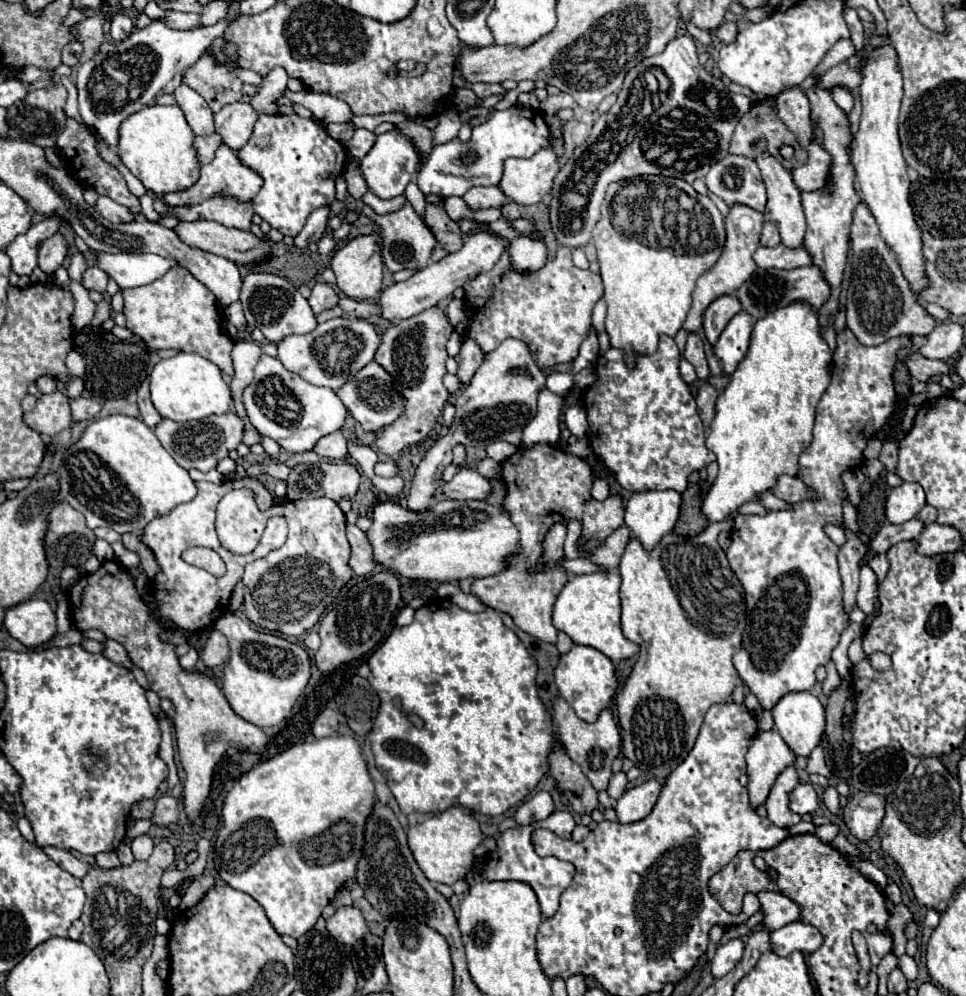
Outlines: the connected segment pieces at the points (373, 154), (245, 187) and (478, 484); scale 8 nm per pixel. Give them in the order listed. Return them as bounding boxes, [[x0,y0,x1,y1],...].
[[361,129,419,199],[163,145,263,207],[443,469,491,499]]

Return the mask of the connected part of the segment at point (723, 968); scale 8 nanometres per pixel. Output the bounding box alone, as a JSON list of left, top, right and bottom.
[711,939,745,979]

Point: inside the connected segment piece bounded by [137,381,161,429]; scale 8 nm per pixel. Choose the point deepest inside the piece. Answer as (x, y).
(149, 416)

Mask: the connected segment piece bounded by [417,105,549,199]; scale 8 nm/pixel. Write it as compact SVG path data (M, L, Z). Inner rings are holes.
M511 107L505 111L495 111L485 123L477 125L471 133L471 139L467 143L459 143L457 139L445 143L445 145L437 145L433 147L431 155L427 157L425 167L419 171L417 175L417 185L423 193L435 193L439 197L451 197L451 195L463 195L469 187L473 185L497 185L501 181L501 173L503 173L503 161L507 157L533 157L533 153L537 153L539 149L549 147L549 131L547 125L543 121L543 115L539 111L531 111L527 107Z

